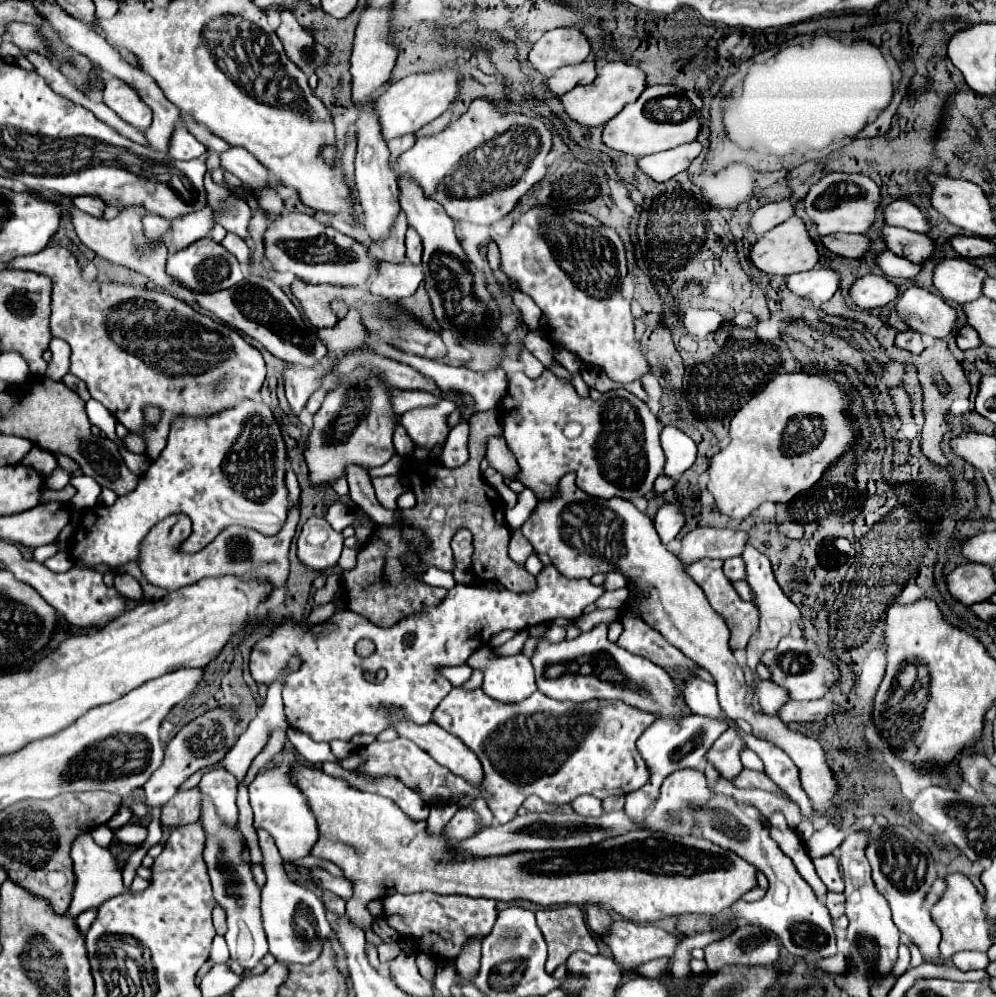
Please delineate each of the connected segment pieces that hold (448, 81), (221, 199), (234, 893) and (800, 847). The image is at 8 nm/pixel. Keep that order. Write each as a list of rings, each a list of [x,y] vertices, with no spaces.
[[[441,69],[431,73],[419,73],[409,75],[393,85],[389,85],[373,103],[373,113],[379,117],[381,123],[381,135],[385,141],[391,141],[395,137],[403,137],[407,133],[415,133],[423,125],[437,119],[447,107],[457,99],[459,95],[459,71],[457,69]]]
[[[208,171],[204,176],[204,188],[207,191],[207,203],[217,211],[217,221],[229,233],[239,235],[243,241],[249,243],[249,247],[253,247],[249,235],[249,219],[251,219],[249,205],[241,199],[233,199],[225,187],[215,185]]]
[[[201,795],[201,817],[199,817],[203,831],[205,831],[205,851],[203,859],[207,863],[207,873],[213,885],[213,897],[217,905],[227,915],[227,933],[225,941],[231,953],[231,959],[237,961],[243,969],[253,969],[259,961],[267,955],[267,937],[263,931],[263,919],[259,909],[259,893],[261,887],[255,883],[251,873],[251,863],[241,857],[245,845],[245,837],[239,829],[227,825],[215,811],[213,801],[207,795]]]
[[[775,811],[769,819],[767,819],[767,829],[769,829],[769,837],[779,845],[779,849],[793,861],[795,869],[799,871],[799,875],[811,885],[815,895],[823,895],[827,893],[827,887],[823,885],[823,881],[817,877],[815,867],[811,857],[805,851],[805,845],[801,841],[801,837],[797,835],[797,831],[793,827],[787,825],[785,817],[781,811]]]

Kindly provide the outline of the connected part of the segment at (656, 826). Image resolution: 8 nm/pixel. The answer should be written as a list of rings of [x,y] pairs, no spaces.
[[[679,769],[671,773],[663,785],[661,785],[661,795],[655,801],[651,813],[643,821],[643,829],[649,829],[653,833],[665,833],[665,835],[677,835],[677,837],[687,837],[695,835],[699,837],[701,833],[697,831],[697,821],[693,817],[693,809],[701,809],[711,797],[707,779],[701,771],[697,769]]]

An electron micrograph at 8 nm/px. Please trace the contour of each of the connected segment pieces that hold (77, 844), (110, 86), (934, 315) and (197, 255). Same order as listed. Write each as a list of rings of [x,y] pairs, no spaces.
[[[81,833],[73,839],[71,843],[71,859],[73,859],[73,871],[75,871],[75,877],[77,877],[77,883],[75,883],[75,891],[73,891],[73,901],[67,909],[67,915],[69,917],[77,917],[79,913],[87,911],[87,909],[95,909],[99,907],[103,901],[107,901],[109,897],[113,895],[121,895],[125,891],[123,887],[123,867],[121,867],[121,861],[119,857],[111,851],[111,849],[105,849],[105,847],[99,847],[91,833]]]
[[[111,77],[103,89],[103,103],[113,109],[125,123],[145,131],[151,125],[151,111],[135,97],[133,89],[127,89],[123,81]]]
[[[909,287],[897,297],[897,317],[913,331],[945,339],[955,329],[957,313],[939,295],[921,287]]]
[[[213,239],[197,241],[195,245],[191,245],[191,249],[183,249],[183,253],[173,253],[165,265],[165,271],[173,281],[179,281],[193,293],[223,291],[223,287],[231,287],[243,279],[243,269],[239,261],[221,243],[215,243]]]

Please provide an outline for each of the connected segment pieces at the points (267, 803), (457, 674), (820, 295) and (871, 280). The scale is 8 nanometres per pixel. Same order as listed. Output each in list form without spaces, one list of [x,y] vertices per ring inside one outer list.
[[[287,751],[287,753],[281,753],[281,757],[283,759],[279,765],[271,765],[257,773],[255,781],[249,785],[249,799],[255,811],[255,827],[263,827],[275,837],[277,849],[283,859],[299,859],[309,855],[311,845],[317,841],[319,833],[317,833],[315,817],[311,809],[307,809],[307,801],[303,793],[295,789],[289,775],[291,765],[295,763],[295,755]]]
[[[455,667],[455,669],[443,669],[443,675],[455,685],[459,687],[461,683],[465,683],[471,677],[471,667]]]
[[[815,267],[811,271],[789,275],[785,279],[785,285],[797,297],[803,297],[821,305],[829,301],[839,289],[839,273],[827,267]]]
[[[865,275],[853,281],[849,297],[859,309],[875,309],[895,301],[897,287],[891,285],[883,275]]]

